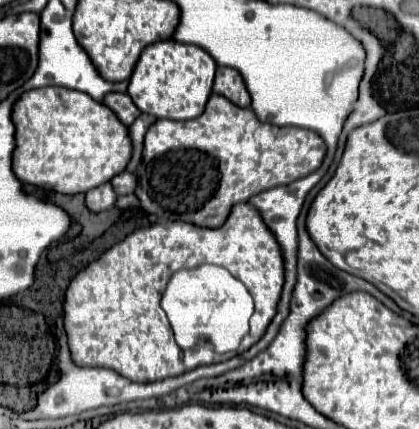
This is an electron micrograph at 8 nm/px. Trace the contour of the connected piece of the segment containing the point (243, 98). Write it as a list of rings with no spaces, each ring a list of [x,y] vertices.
[[[218,68],[216,70],[212,92],[228,98],[230,102],[234,102],[240,108],[250,106],[250,94],[244,86],[244,80],[242,80],[240,72],[234,70],[234,68]]]

